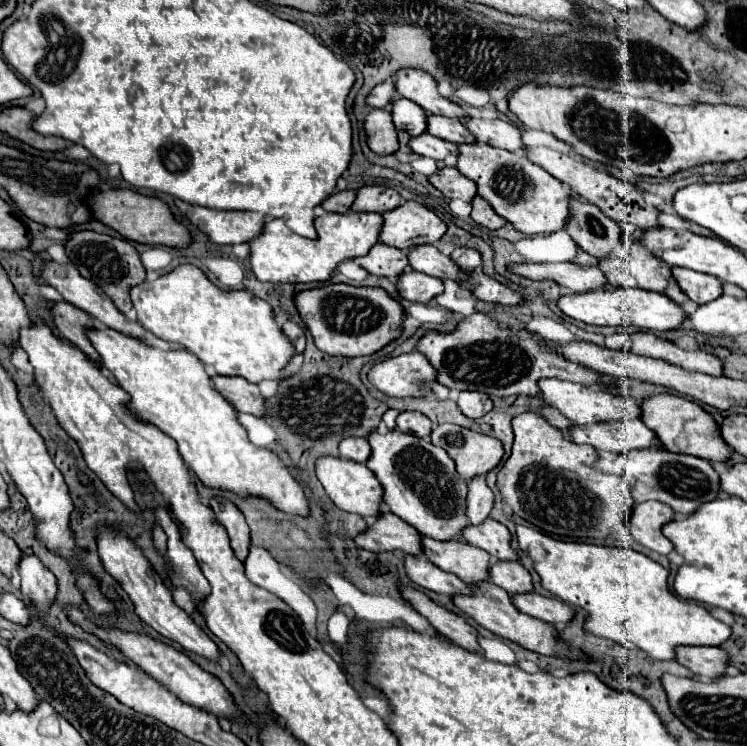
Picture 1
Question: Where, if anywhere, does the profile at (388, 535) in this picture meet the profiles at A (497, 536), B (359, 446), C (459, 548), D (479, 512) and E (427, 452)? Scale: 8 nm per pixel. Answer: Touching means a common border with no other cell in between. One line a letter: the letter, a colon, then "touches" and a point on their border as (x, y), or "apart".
A: apart
B: apart
C: touches (421, 544)
D: apart
E: touches (403, 520)

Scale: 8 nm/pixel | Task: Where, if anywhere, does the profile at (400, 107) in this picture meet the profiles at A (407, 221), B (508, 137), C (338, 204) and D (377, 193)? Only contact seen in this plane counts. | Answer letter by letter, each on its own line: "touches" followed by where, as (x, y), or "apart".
A: apart
B: apart
C: apart
D: apart

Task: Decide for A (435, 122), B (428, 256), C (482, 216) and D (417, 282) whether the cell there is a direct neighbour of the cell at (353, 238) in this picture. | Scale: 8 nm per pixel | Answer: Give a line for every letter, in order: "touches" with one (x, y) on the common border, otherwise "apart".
A: apart
B: apart
C: apart
D: apart

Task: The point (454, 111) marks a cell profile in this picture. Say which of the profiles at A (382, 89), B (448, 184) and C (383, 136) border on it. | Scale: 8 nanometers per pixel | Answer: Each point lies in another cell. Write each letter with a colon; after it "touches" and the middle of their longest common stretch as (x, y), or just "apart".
A: touches (394, 87)
B: apart
C: apart

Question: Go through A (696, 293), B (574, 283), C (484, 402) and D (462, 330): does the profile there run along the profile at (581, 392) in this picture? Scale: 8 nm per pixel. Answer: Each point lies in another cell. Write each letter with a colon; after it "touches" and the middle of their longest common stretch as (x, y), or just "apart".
A: apart
B: apart
C: apart
D: touches (562, 379)

